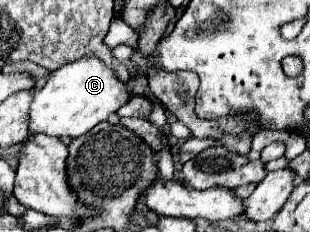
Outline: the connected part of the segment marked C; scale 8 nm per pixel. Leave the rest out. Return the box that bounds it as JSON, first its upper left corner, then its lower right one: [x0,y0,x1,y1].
[31,55,129,137]

